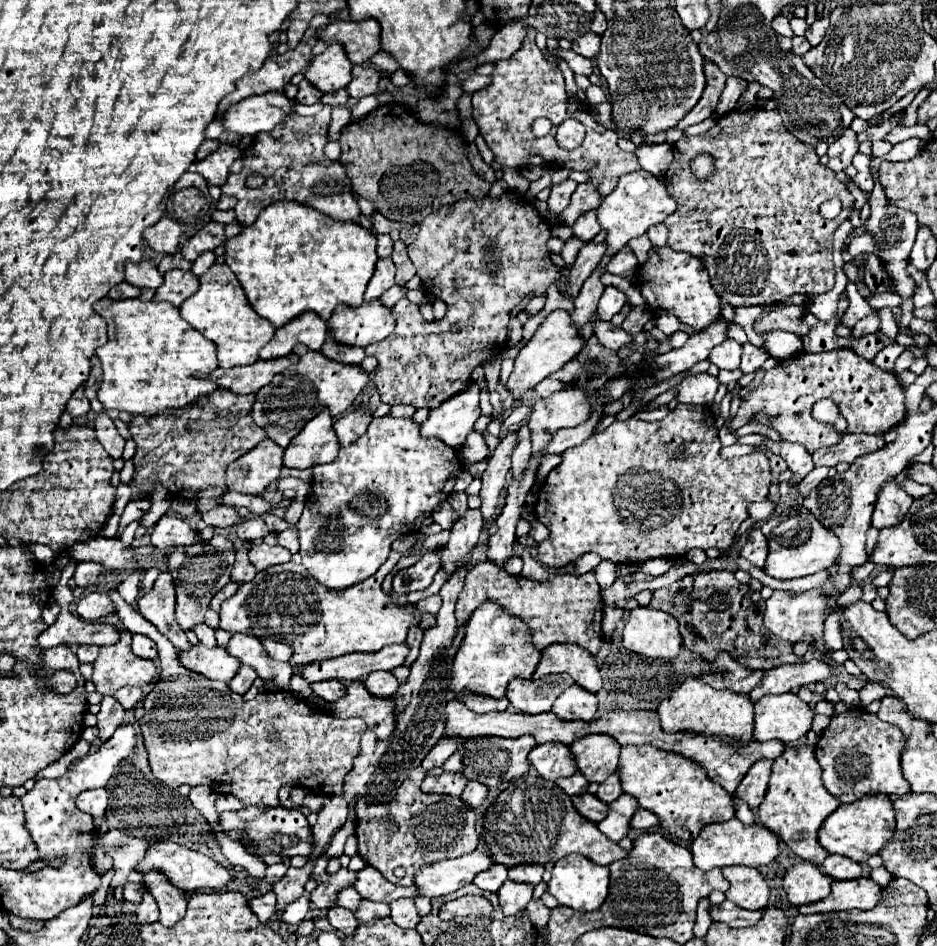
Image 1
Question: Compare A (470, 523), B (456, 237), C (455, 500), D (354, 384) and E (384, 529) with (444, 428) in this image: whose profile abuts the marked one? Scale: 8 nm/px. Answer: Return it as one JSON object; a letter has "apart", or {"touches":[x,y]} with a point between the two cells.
{"A":"apart","B":{"touches":[453,396]},"C":"apart","D":"apart","E":{"touches":[437,439]}}

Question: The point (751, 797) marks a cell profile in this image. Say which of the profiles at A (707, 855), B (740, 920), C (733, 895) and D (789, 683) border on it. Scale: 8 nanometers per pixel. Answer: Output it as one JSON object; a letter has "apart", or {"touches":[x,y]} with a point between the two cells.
{"A":"apart","B":"apart","C":"apart","D":"apart"}

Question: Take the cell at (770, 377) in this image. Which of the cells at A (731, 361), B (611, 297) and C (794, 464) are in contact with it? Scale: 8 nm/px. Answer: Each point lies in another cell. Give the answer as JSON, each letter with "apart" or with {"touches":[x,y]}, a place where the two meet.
{"A":"apart","B":"apart","C":{"touches":[800,446]}}

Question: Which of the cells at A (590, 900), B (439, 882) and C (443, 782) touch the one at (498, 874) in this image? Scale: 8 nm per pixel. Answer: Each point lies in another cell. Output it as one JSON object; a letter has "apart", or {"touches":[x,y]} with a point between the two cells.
{"A":"apart","B":{"touches":[482,871]},"C":"apart"}

